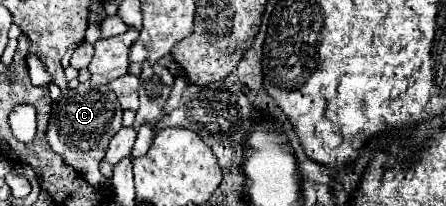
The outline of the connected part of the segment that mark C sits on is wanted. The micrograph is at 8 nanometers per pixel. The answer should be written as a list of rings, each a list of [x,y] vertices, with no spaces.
[[[89,81],[79,83],[77,89],[67,89],[59,95],[59,99],[51,107],[51,119],[47,127],[47,143],[49,147],[63,157],[67,165],[71,165],[83,179],[93,187],[107,187],[109,179],[99,173],[99,163],[107,151],[107,143],[121,129],[123,107],[117,101],[117,95],[109,89],[109,85],[91,87]]]

